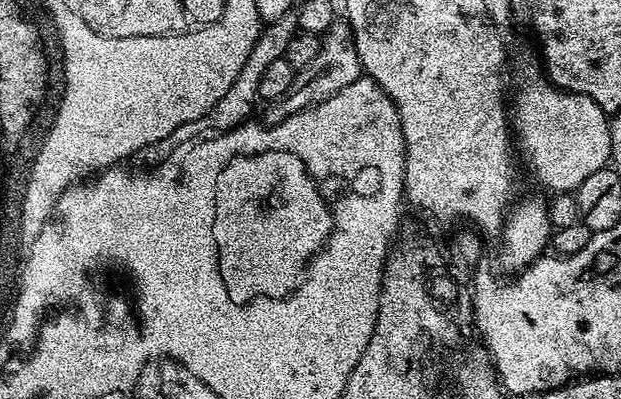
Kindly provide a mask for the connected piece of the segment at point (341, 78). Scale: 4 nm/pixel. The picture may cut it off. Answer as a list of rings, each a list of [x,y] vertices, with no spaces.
[[[336,21],[322,36],[317,57],[313,57],[313,61],[309,61],[309,65],[305,65],[305,69],[295,72],[291,88],[284,93],[282,98],[274,100],[268,106],[271,108],[268,109],[266,118],[271,123],[280,123],[282,119],[293,113],[303,111],[306,107],[315,107],[321,101],[333,97],[333,93],[345,89],[345,85],[353,85],[353,81],[360,78],[359,57],[355,52],[350,26],[346,22]]]

